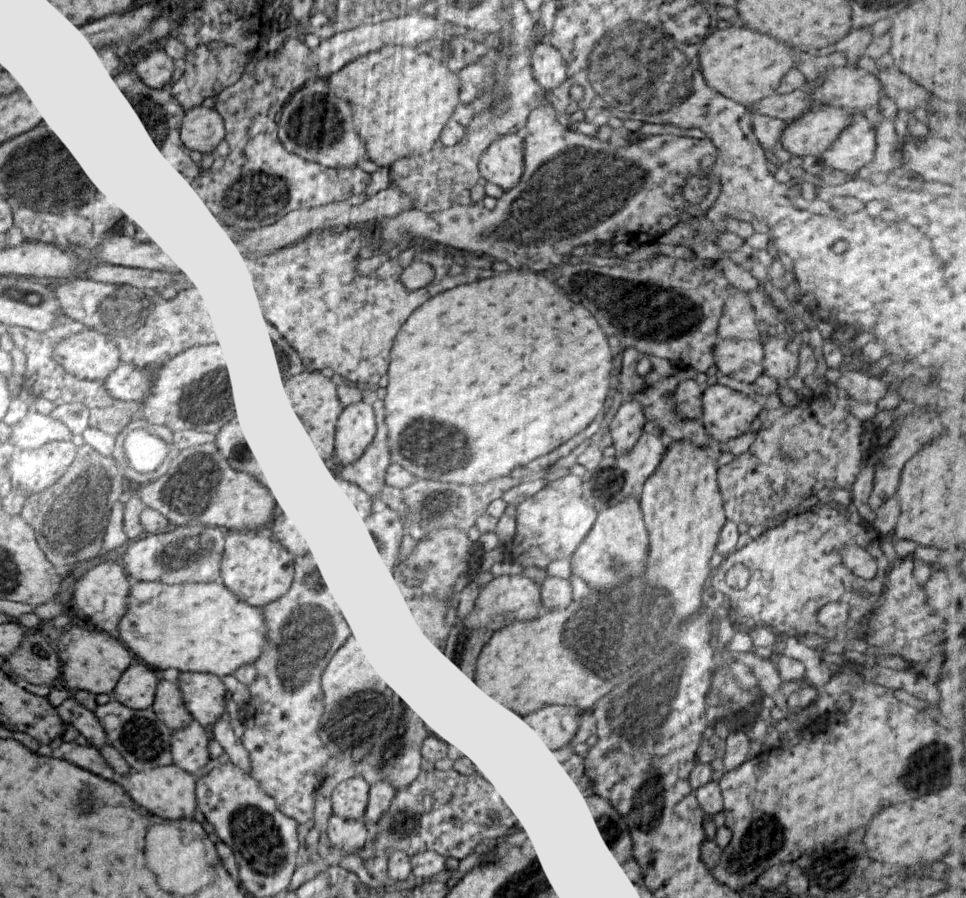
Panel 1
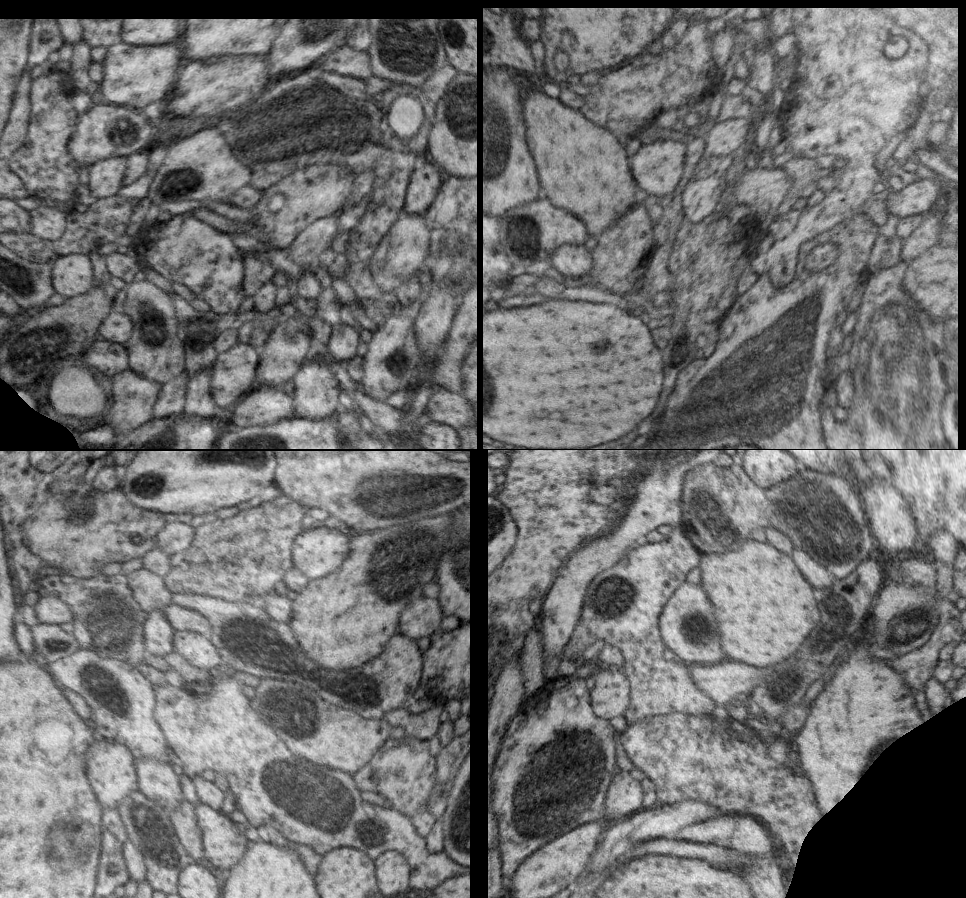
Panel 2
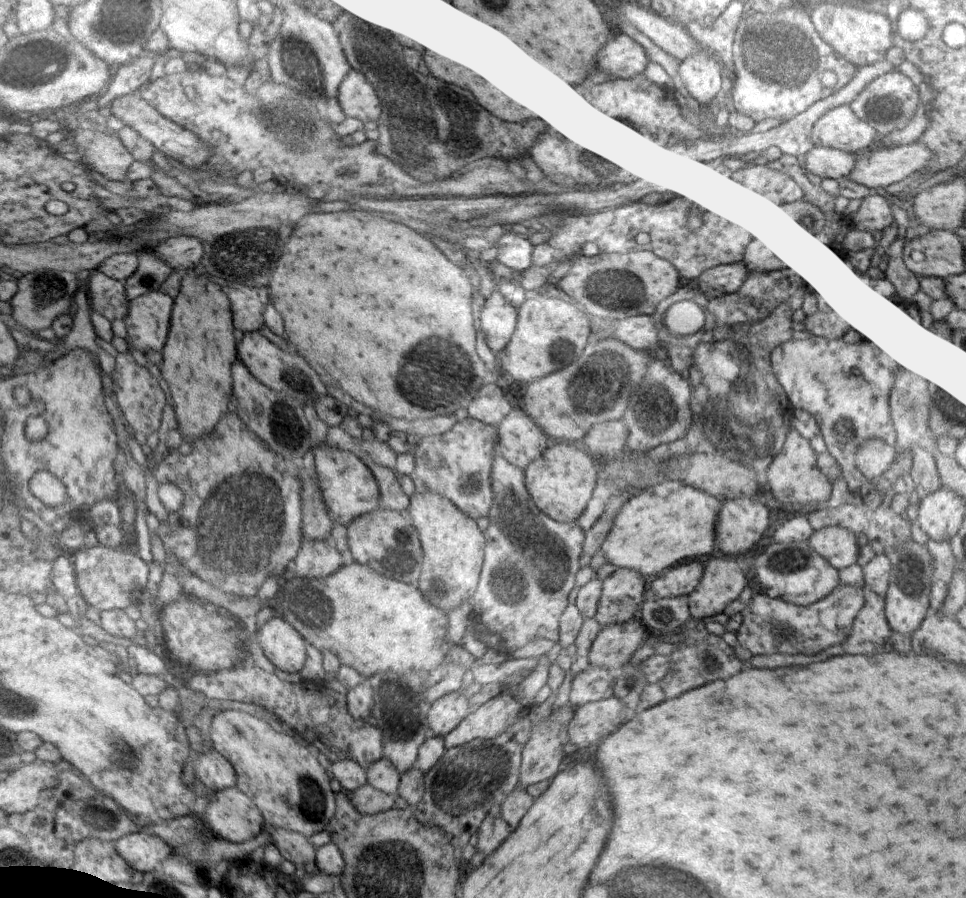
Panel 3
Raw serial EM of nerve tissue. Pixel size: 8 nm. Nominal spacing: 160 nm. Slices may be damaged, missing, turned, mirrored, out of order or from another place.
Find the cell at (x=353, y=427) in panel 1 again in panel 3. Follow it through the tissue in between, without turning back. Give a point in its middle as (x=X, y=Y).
(x=498, y=316)

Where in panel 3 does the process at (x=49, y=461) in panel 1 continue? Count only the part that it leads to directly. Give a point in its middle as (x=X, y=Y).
(x=832, y=380)

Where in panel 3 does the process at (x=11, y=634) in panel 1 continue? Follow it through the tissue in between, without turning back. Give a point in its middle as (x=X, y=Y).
(x=841, y=549)

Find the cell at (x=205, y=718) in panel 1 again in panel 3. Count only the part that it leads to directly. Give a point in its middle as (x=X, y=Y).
(x=621, y=591)

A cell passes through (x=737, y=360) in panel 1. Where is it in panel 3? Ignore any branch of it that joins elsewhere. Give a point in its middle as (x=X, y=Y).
(x=181, y=253)

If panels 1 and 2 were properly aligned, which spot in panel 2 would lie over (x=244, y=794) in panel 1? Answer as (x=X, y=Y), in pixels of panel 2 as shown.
(x=148, y=728)

